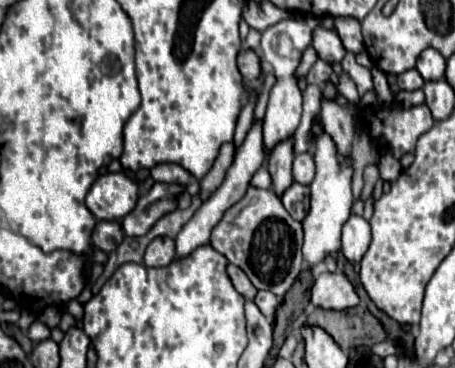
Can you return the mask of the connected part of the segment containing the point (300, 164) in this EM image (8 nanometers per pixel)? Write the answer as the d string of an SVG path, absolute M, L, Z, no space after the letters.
M310 152L298 154L292 164L292 174L294 174L294 182L308 186L314 180L314 156Z

